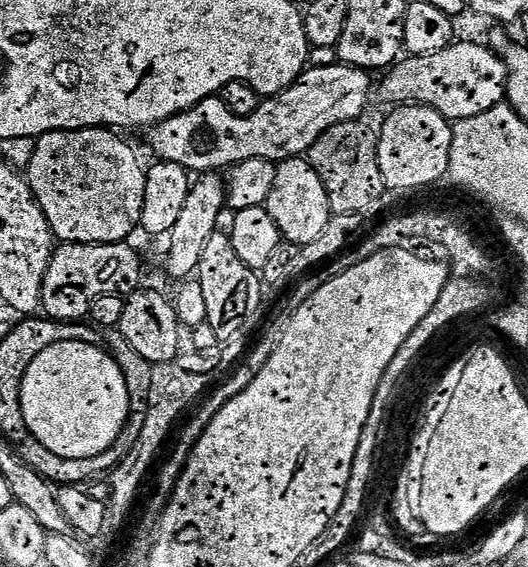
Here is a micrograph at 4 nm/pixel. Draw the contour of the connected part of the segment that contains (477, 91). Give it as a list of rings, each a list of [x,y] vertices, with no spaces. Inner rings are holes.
[[[466,40],[449,44],[440,54],[411,56],[399,59],[385,73],[382,85],[377,85],[376,96],[389,106],[426,104],[451,122],[476,118],[484,110],[492,110],[506,100],[506,68],[493,48],[485,43],[473,44]]]

